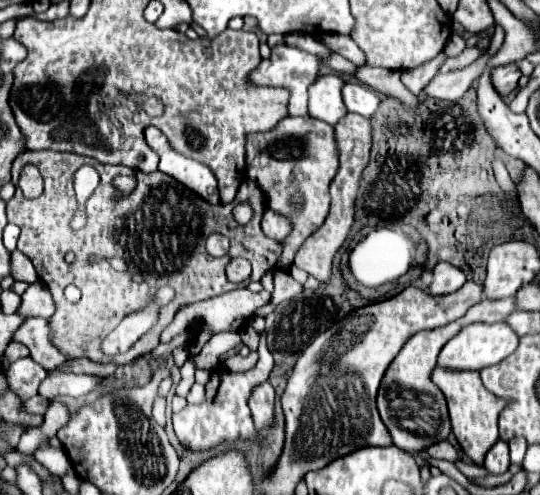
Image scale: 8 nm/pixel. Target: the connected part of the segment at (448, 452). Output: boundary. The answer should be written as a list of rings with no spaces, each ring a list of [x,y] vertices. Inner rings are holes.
[[[440,440],[440,442],[424,448],[424,452],[428,452],[432,458],[444,458],[444,460],[450,460],[450,462],[458,458],[456,448],[448,440]]]

